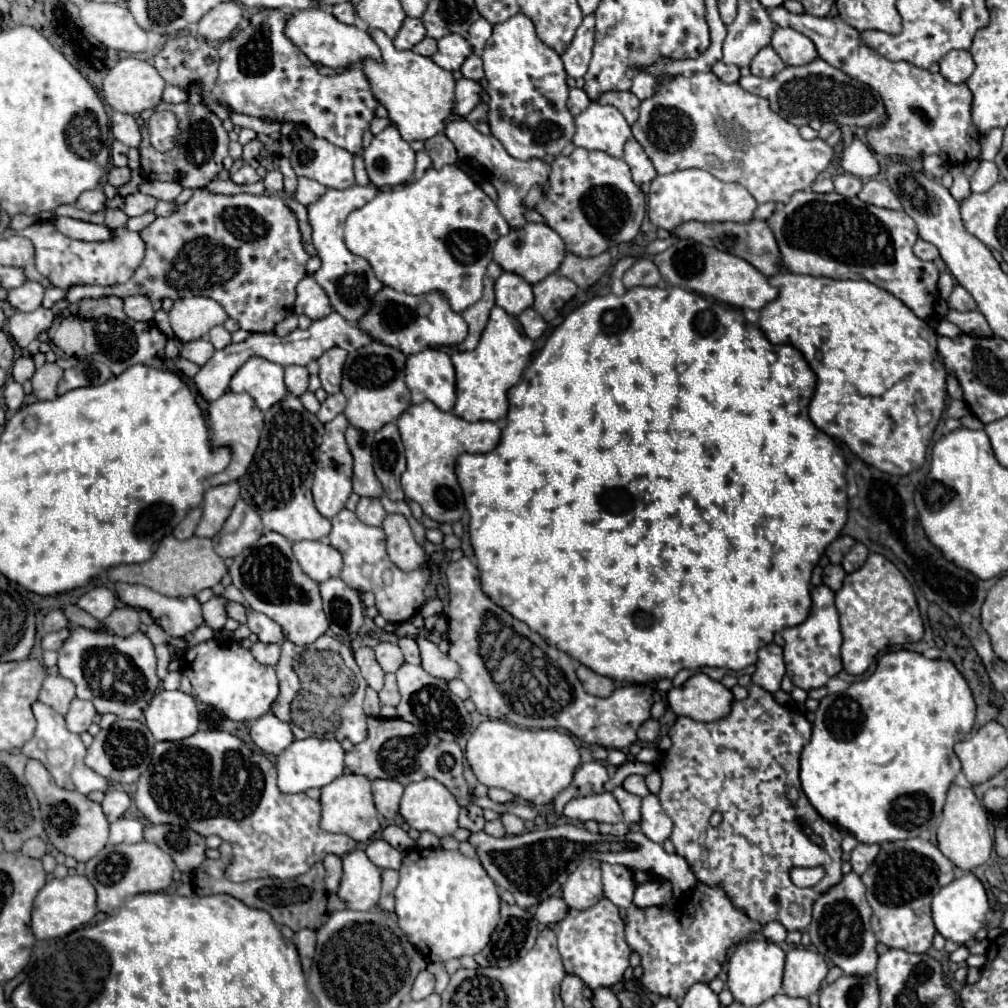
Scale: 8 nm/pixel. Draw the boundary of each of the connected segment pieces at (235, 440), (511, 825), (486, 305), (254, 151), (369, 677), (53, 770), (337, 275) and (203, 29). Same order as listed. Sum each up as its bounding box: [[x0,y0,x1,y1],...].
[[208,392,264,486],[501,813,525,835],[458,262,502,350],[242,140,264,162],[354,646,384,692],[22,700,114,794],[308,186,382,322],[198,2,242,42]]

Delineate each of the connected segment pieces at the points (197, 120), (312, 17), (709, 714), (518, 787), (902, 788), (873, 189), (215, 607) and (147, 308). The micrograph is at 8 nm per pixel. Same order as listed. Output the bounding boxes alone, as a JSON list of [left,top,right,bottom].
[[140,102,228,188],[284,8,380,68],[668,674,732,722],[464,720,580,806],[800,650,976,844],[858,180,902,210],[202,596,228,630],[124,296,154,320]]

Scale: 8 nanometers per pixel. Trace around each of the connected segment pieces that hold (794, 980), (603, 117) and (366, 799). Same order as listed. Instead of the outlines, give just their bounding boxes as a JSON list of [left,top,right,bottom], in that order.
[[782,946,826,998],[574,102,632,158],[320,774,380,842]]

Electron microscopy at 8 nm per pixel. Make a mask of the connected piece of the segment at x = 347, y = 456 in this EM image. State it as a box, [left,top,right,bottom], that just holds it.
[312,414,352,518]

